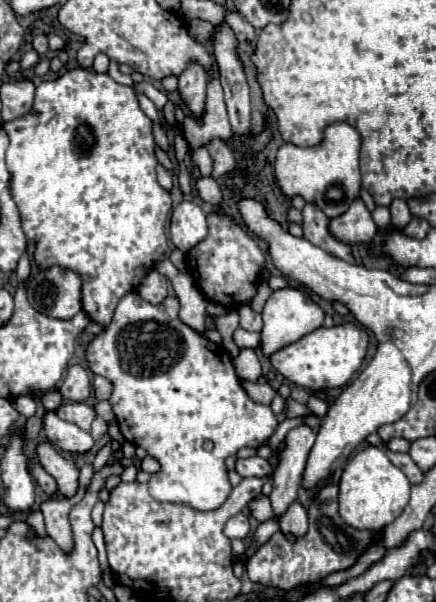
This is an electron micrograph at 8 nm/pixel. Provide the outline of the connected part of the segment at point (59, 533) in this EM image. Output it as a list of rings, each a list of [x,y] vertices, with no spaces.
[[[87,466],[81,468],[79,487],[75,496],[63,498],[63,500],[45,500],[41,504],[41,512],[45,516],[45,528],[47,534],[57,542],[57,546],[65,552],[73,548],[73,536],[71,536],[71,524],[69,524],[69,510],[73,504],[81,501],[86,493],[87,484],[93,478],[93,470],[87,470]]]

